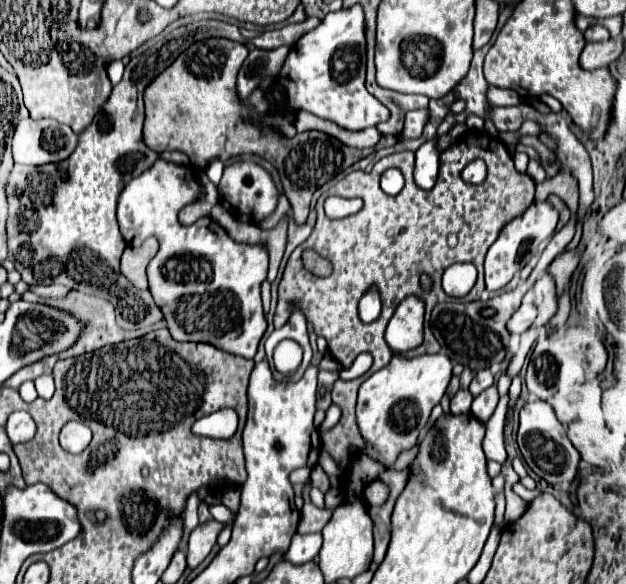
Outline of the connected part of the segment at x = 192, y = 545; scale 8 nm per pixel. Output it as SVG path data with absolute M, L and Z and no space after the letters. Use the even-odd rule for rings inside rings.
M209 520L205 524L199 524L191 534L189 534L189 548L187 548L187 566L195 568L199 566L207 554L211 552L213 544L217 542L217 534L223 528L223 524Z

